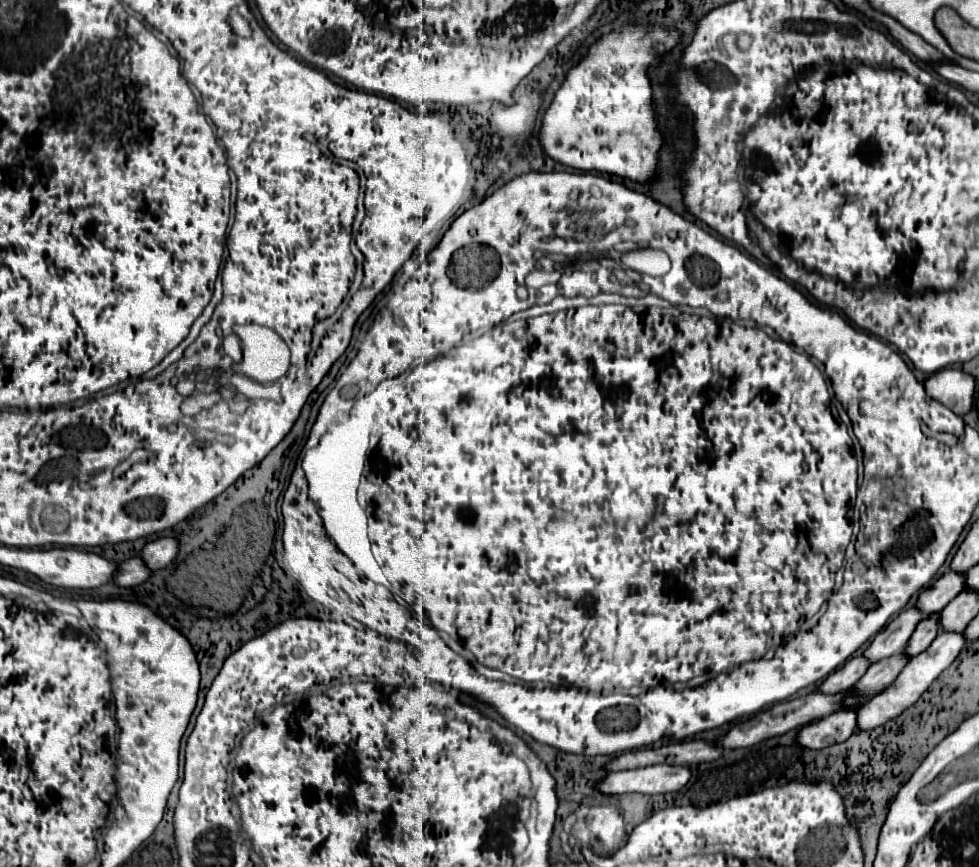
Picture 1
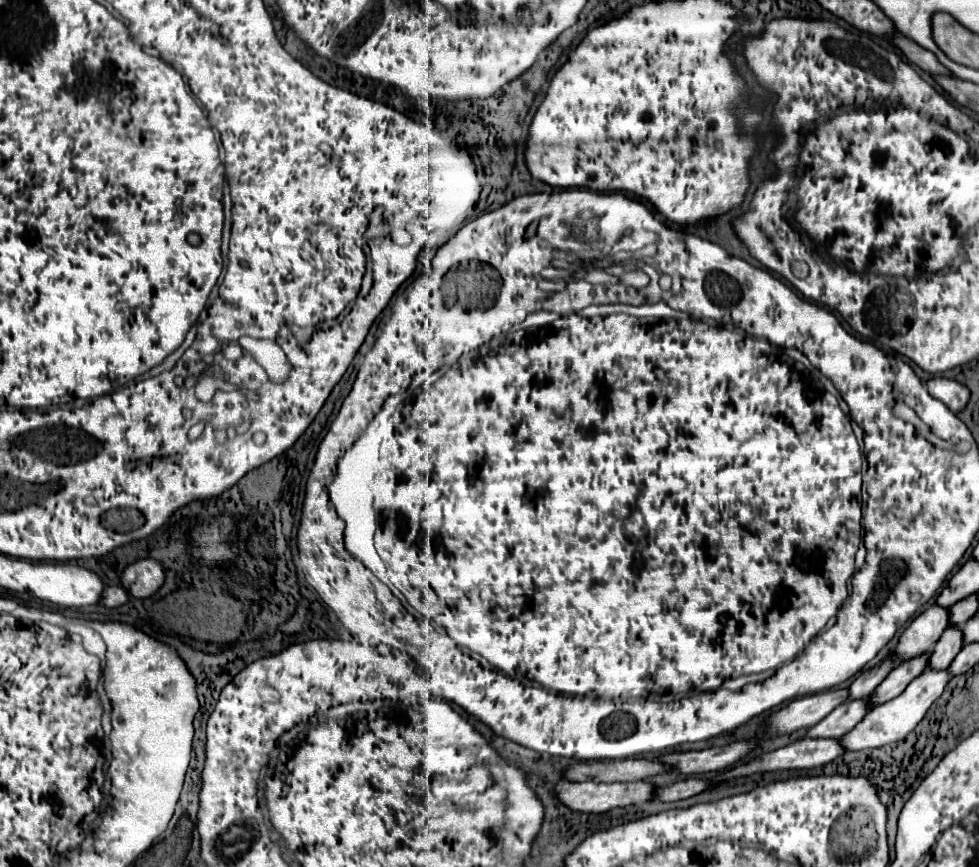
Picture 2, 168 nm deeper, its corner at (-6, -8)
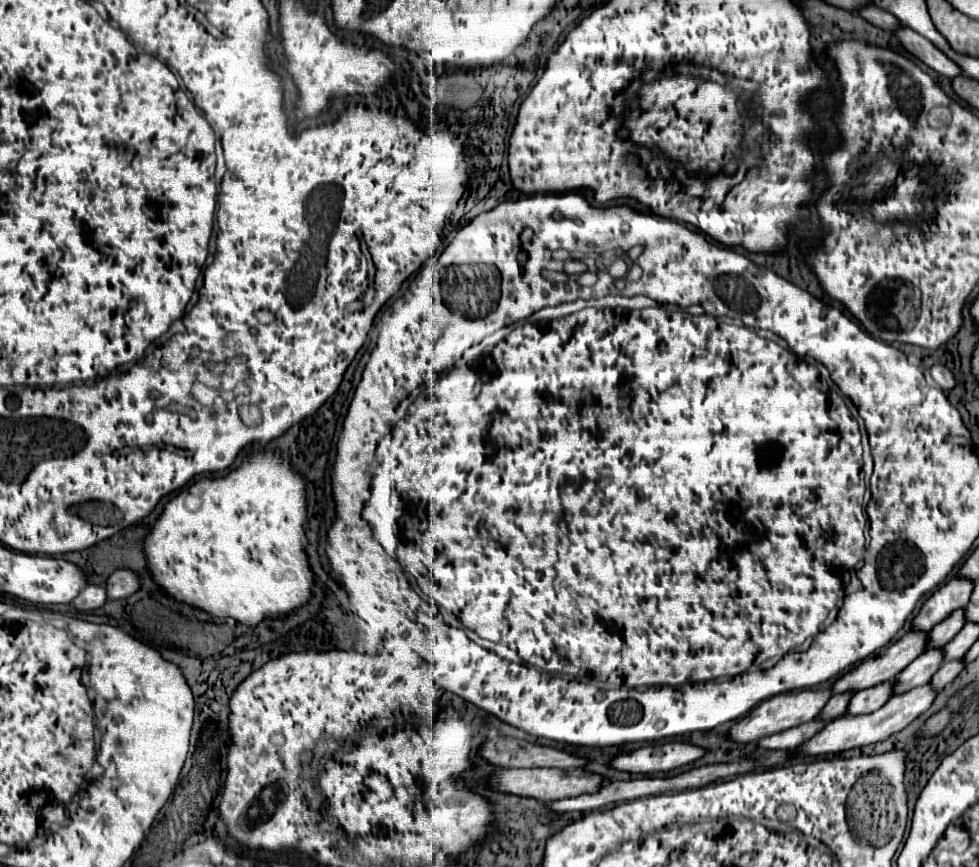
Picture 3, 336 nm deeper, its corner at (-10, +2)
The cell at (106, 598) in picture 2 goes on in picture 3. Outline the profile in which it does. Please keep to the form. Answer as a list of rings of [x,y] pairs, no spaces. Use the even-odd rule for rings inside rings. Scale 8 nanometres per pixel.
[[[88,585],[84,589],[84,593],[80,593],[80,597],[76,597],[76,601],[72,601],[72,605],[78,611],[88,611],[88,609],[98,609],[108,601],[108,593],[104,589],[104,585]]]

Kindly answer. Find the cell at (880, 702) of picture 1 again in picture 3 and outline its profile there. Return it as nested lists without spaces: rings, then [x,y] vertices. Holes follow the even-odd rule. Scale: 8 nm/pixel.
[[[920,685],[916,689],[910,689],[906,693],[900,695],[892,695],[884,707],[876,709],[874,713],[866,713],[866,715],[844,715],[836,721],[830,721],[828,727],[824,727],[820,733],[816,733],[816,737],[812,737],[810,741],[806,741],[804,745],[800,745],[798,749],[804,749],[804,753],[800,753],[800,757],[816,757],[816,755],[828,755],[828,753],[840,753],[840,751],[848,751],[848,749],[856,749],[856,747],[864,747],[864,745],[872,745],[878,741],[888,739],[890,735],[902,731],[904,727],[908,727],[914,719],[918,719],[924,711],[930,709],[930,705],[936,699],[936,689],[932,689],[932,685]]]

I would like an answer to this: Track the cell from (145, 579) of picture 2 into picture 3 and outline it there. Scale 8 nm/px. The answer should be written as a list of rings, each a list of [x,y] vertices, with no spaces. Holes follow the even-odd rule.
[[[118,569],[108,577],[106,589],[108,599],[126,599],[140,589],[140,575],[132,569]]]

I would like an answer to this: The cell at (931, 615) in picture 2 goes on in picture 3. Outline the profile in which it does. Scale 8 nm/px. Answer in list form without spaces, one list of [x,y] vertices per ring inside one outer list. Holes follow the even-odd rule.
[[[912,629],[902,639],[894,641],[892,645],[882,649],[878,653],[878,657],[874,655],[868,661],[862,661],[856,669],[852,669],[842,679],[838,679],[832,685],[832,691],[834,693],[860,691],[860,689],[878,685],[882,681],[892,681],[920,653],[924,653],[926,645],[928,645],[928,633]]]

